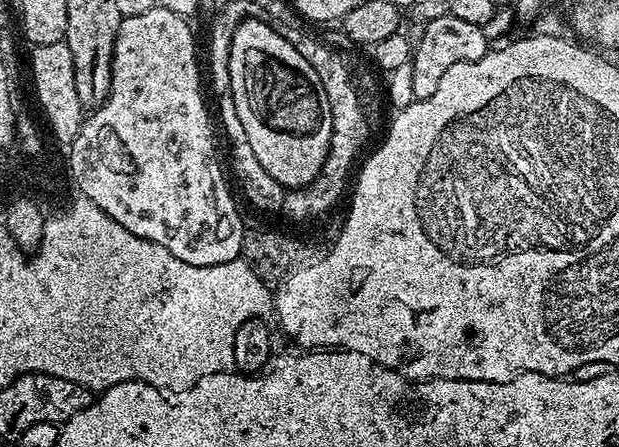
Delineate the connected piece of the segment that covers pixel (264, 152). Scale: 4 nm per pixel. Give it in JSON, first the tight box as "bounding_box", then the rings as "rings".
{"bounding_box":[230,19,333,190],"rings":[[[245,19],[238,26],[234,39],[231,41],[230,77],[231,91],[234,93],[235,99],[235,111],[239,115],[240,122],[243,123],[244,130],[247,131],[247,143],[251,143],[251,151],[255,151],[255,155],[259,158],[259,163],[263,163],[263,168],[270,173],[271,179],[275,179],[280,185],[284,185],[286,190],[304,189],[306,185],[311,184],[319,175],[319,171],[329,154],[329,144],[333,134],[331,103],[327,103],[327,91],[323,91],[319,75],[315,73],[311,63],[299,55],[299,52],[295,51],[295,47],[287,42],[286,39],[283,39],[283,36],[279,35],[278,31],[273,30],[267,22],[260,19]]]}

